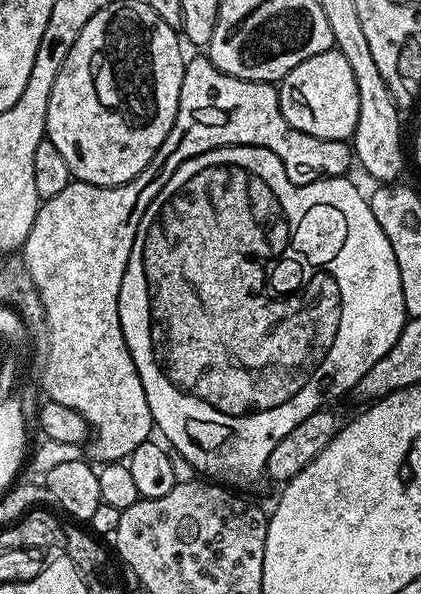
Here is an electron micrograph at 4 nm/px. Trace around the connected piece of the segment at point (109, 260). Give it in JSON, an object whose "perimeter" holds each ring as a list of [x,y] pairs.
{"perimeter":[[[208,57],[191,58],[184,69],[184,81],[180,85],[176,121],[168,137],[164,137],[164,145],[156,149],[152,161],[148,161],[144,170],[132,177],[132,181],[115,187],[70,182],[64,189],[60,189],[60,193],[56,193],[56,197],[45,200],[39,206],[32,233],[28,233],[25,245],[20,248],[20,256],[47,309],[48,326],[52,331],[52,347],[41,368],[45,398],[52,403],[68,405],[68,409],[76,409],[76,413],[84,417],[87,428],[92,432],[88,455],[95,464],[129,460],[136,445],[147,442],[151,438],[150,431],[155,430],[152,409],[148,409],[148,397],[144,397],[144,385],[140,385],[140,373],[136,373],[136,365],[128,353],[118,312],[120,281],[124,281],[128,257],[138,242],[136,229],[152,205],[156,193],[170,186],[176,169],[180,169],[184,161],[215,151],[218,147],[268,149],[280,157],[280,165],[284,165],[288,181],[298,187],[314,183],[320,178],[337,179],[347,174],[350,163],[352,167],[352,147],[349,142],[341,139],[317,139],[308,133],[300,133],[300,129],[292,129],[292,125],[284,121],[275,84],[250,83],[246,79],[237,79],[216,69]]]}

